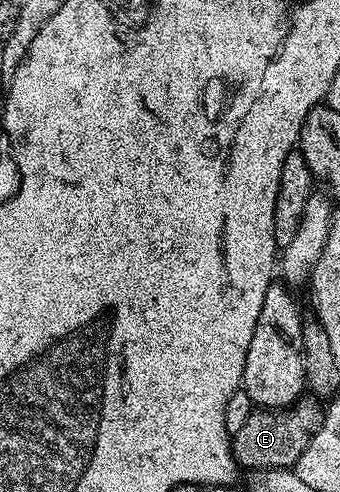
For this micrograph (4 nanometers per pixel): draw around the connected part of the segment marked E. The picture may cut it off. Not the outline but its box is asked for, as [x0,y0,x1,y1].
[231,395,324,471]

